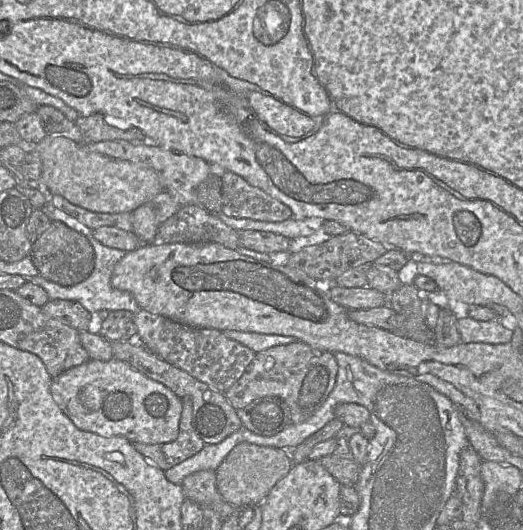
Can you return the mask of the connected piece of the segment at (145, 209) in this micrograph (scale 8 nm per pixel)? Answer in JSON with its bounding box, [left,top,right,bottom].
[49,190,182,244]

